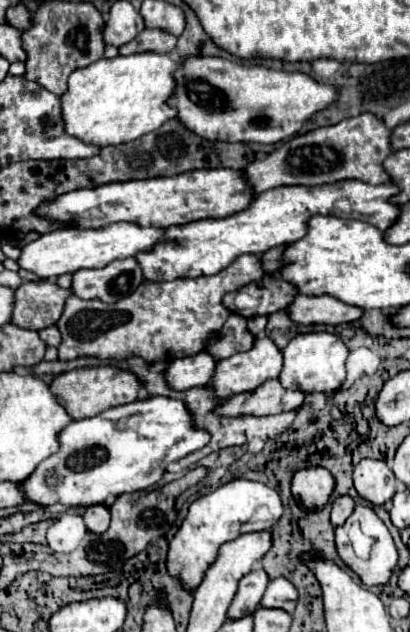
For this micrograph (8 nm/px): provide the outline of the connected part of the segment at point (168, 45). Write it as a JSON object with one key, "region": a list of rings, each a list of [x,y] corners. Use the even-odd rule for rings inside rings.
{"region":[[[144,29],[138,37],[130,43],[120,47],[120,55],[134,55],[134,53],[170,53],[176,47],[176,37],[160,31],[160,29]]]}

